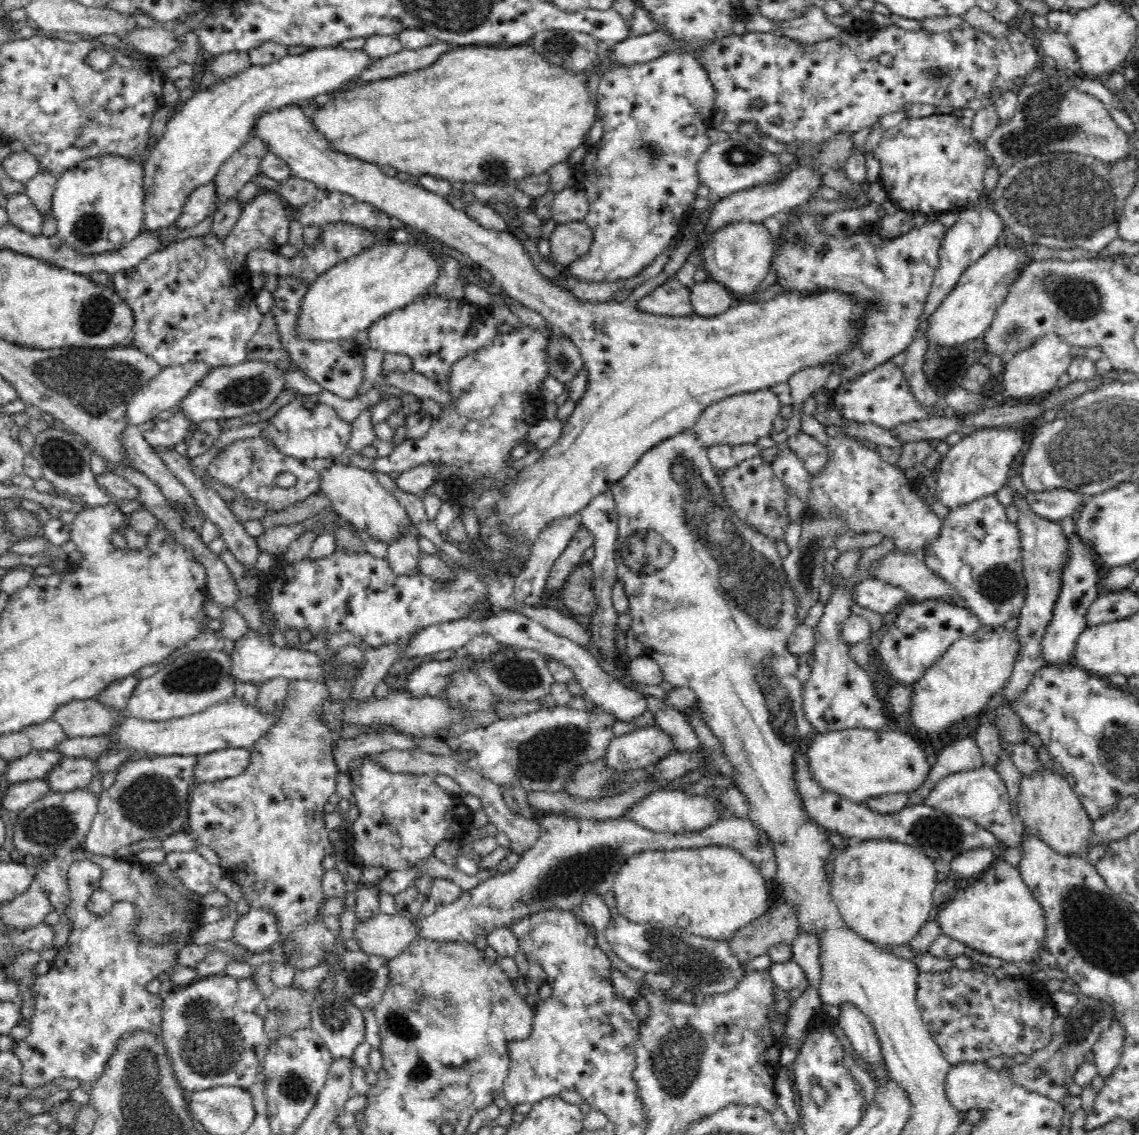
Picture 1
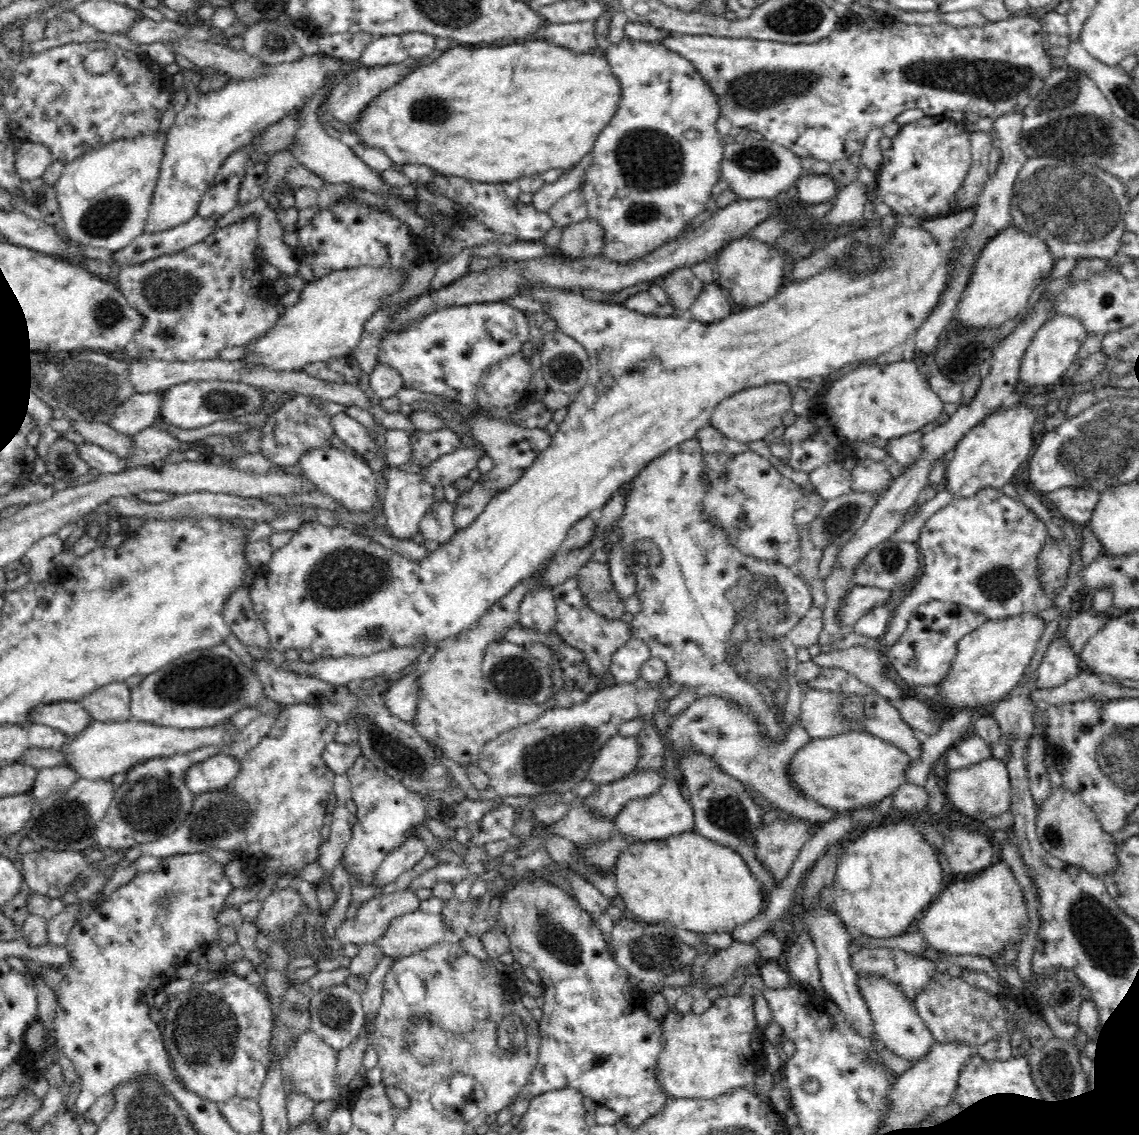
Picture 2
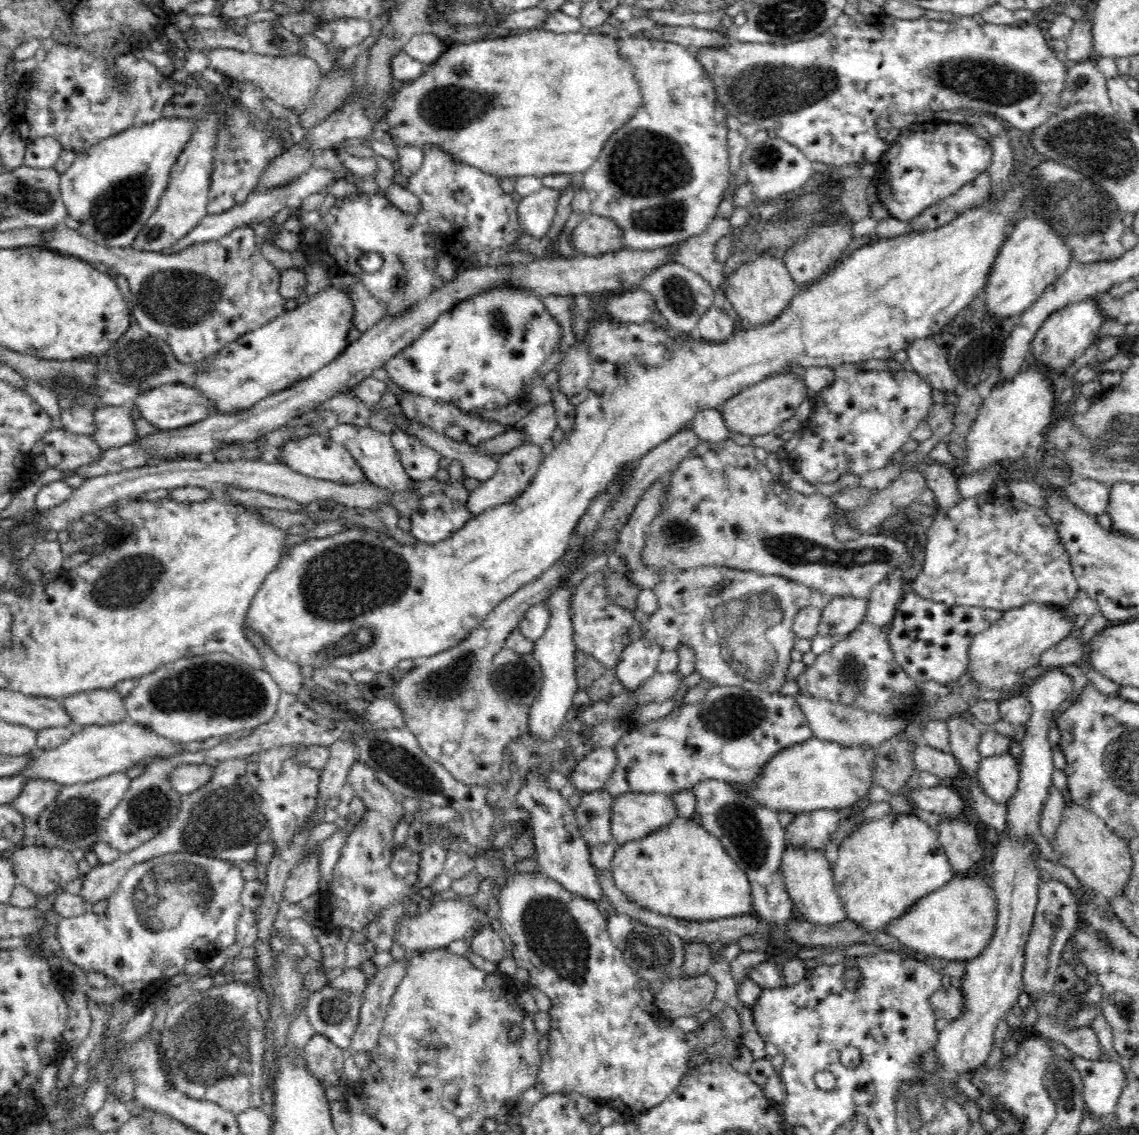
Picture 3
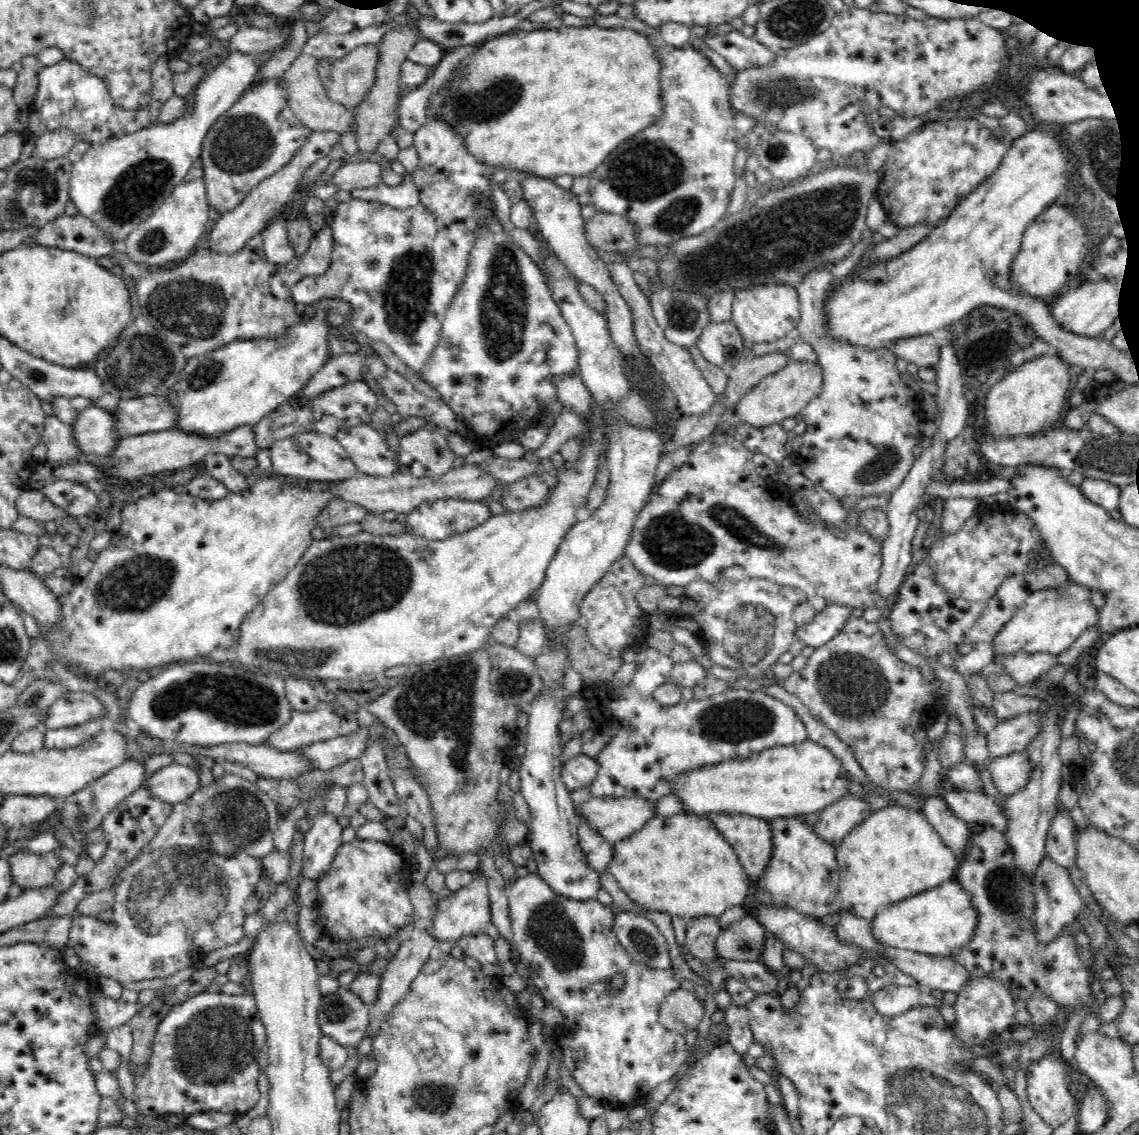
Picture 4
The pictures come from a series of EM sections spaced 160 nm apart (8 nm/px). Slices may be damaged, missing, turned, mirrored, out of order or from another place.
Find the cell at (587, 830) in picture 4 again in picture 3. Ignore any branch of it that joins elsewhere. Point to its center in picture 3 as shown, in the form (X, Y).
(594, 815)

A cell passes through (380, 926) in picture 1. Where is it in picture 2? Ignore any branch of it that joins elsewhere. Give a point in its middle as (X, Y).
(417, 931)

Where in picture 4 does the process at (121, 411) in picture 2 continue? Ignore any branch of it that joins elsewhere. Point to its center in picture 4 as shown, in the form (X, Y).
(94, 429)

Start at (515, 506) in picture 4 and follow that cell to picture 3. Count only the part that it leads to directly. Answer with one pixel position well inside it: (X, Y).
(517, 470)

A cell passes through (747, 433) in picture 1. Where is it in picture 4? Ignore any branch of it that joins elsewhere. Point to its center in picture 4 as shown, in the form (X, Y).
(785, 394)

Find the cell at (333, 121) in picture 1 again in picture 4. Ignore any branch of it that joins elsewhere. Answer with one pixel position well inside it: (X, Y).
(552, 102)

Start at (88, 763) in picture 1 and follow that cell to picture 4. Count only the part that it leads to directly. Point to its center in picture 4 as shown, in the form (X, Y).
(17, 813)

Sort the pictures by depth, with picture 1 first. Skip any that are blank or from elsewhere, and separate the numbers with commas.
1, 2, 3, 4

